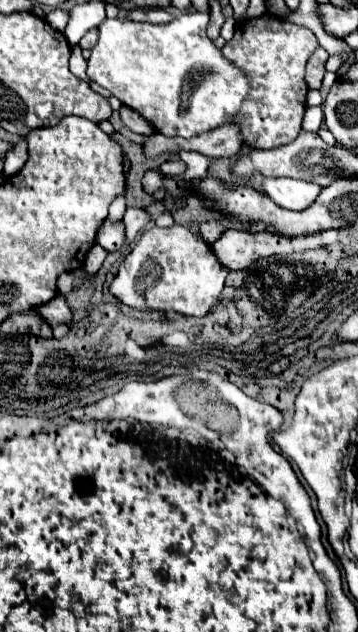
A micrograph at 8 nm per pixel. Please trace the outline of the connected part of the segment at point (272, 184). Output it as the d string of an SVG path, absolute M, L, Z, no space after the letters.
M265 178L263 188L277 206L287 210L305 210L321 192L321 186L317 184L297 182L289 178Z

